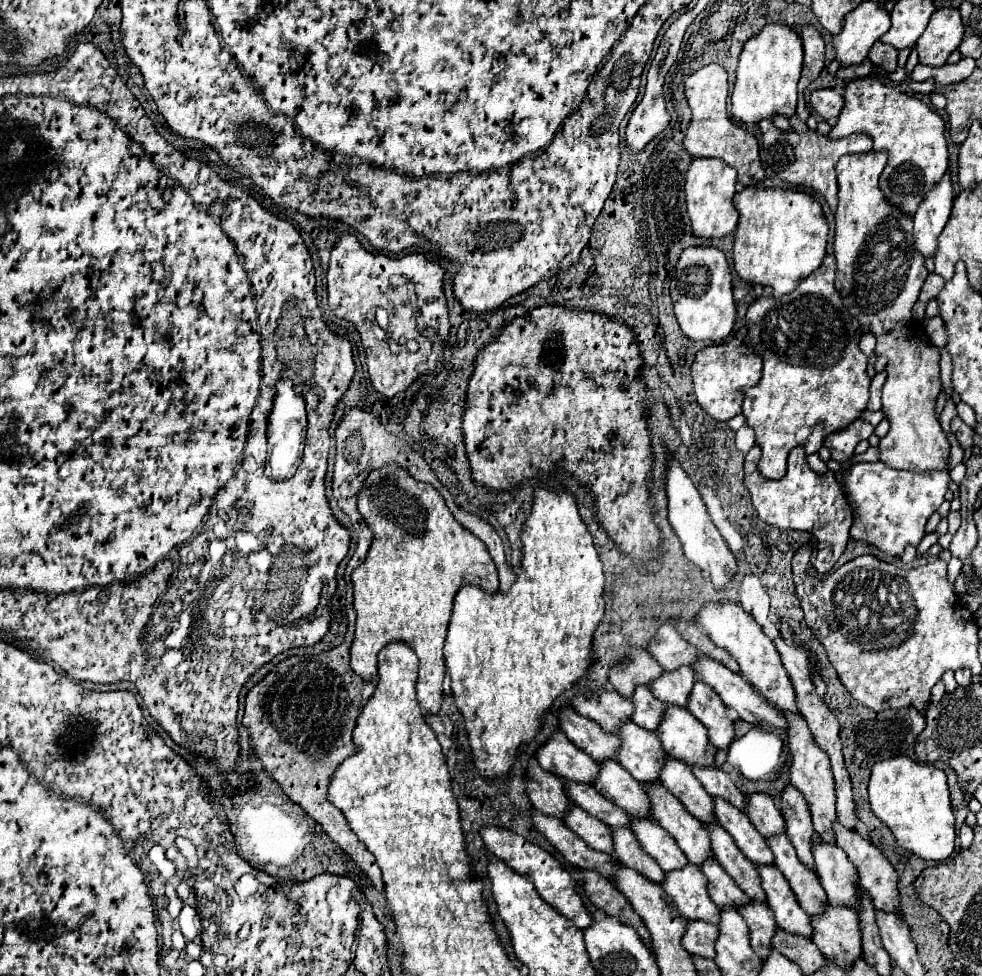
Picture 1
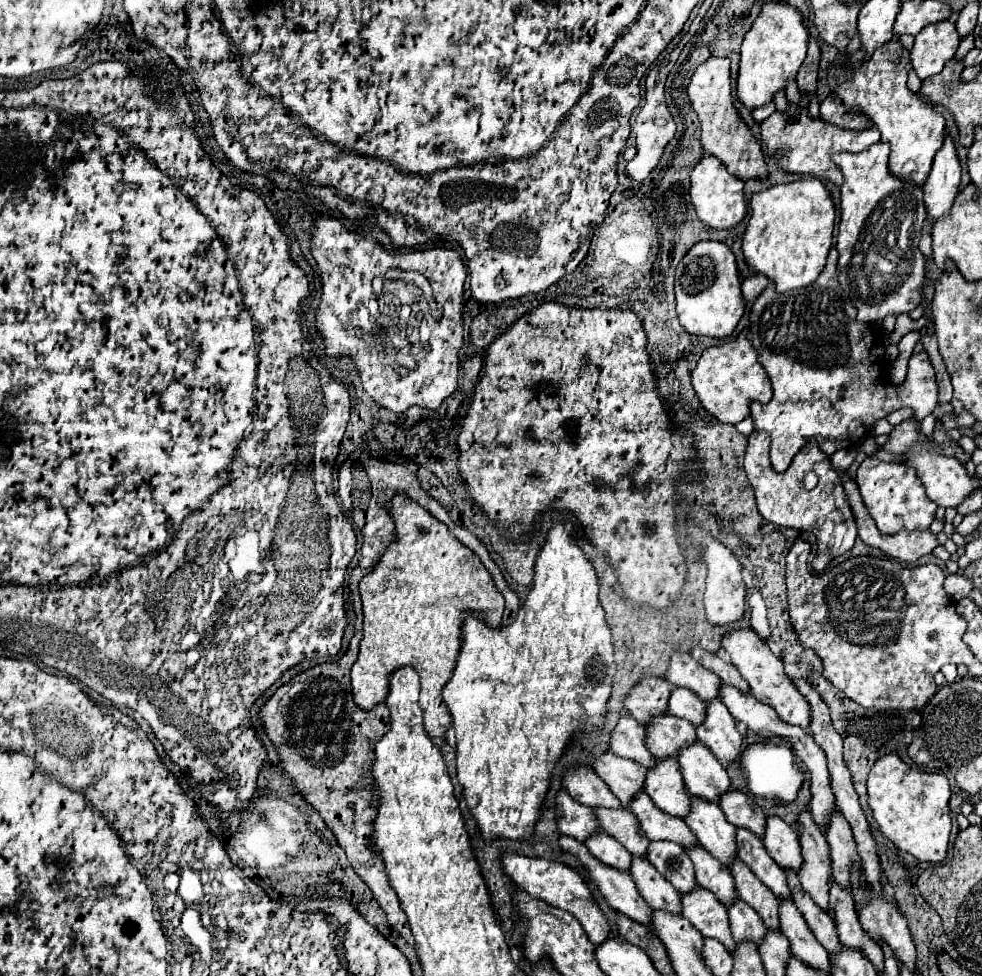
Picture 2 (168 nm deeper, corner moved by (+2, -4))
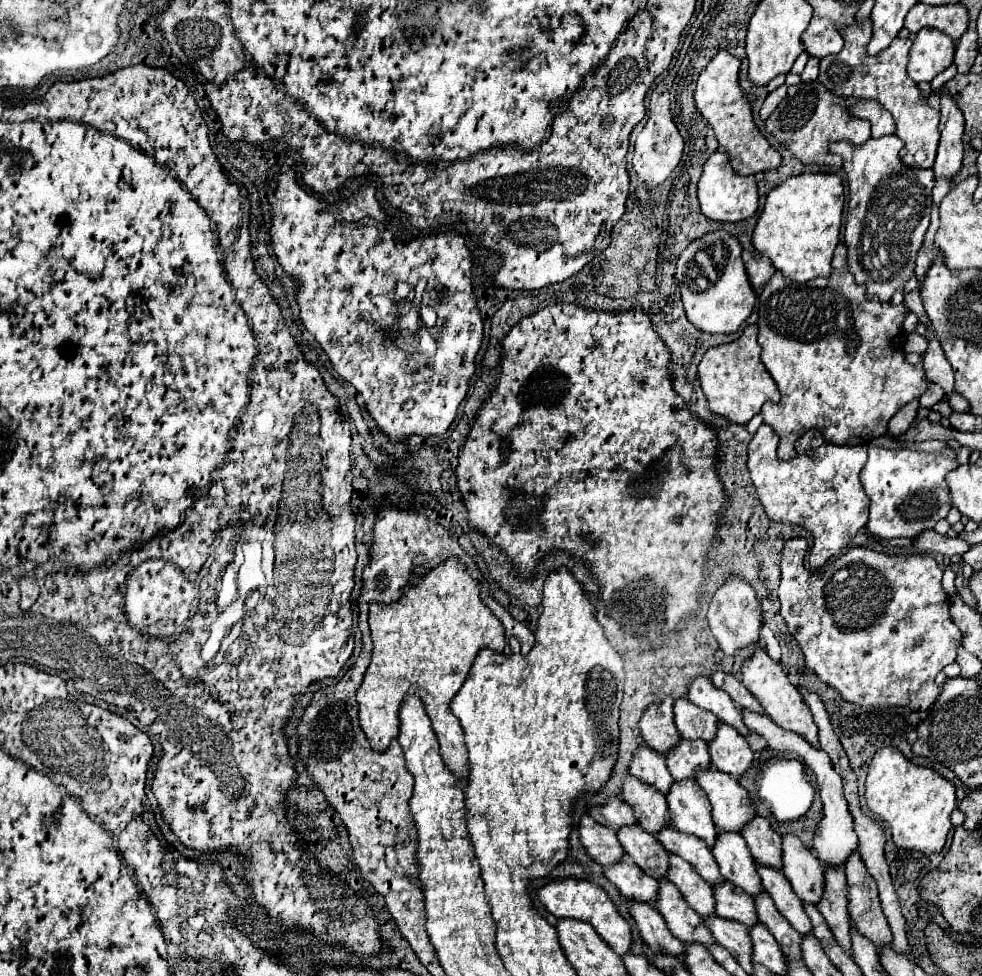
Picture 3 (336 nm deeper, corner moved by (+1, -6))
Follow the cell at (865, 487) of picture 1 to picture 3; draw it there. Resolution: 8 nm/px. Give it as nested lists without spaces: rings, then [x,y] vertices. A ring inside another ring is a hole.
[[[869,446],[869,460],[861,470],[861,484],[871,498],[871,512],[867,520],[867,530],[879,538],[901,538],[901,536],[917,536],[923,530],[933,530],[933,526],[943,520],[951,510],[951,494],[945,482],[945,476],[959,466],[955,450],[943,452],[917,452],[909,448],[877,448]]]

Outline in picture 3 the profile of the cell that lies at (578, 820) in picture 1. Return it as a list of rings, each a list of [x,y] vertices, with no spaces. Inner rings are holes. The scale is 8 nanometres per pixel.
[[[625,860],[619,862],[619,866],[607,866],[603,868],[605,876],[619,888],[619,892],[633,900],[633,902],[657,902],[659,896],[659,884],[655,878],[649,878],[639,870],[639,866],[631,866]]]

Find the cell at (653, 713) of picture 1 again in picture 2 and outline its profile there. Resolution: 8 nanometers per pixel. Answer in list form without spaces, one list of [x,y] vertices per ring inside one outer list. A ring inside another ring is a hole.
[[[672,714],[652,716],[646,724],[646,748],[654,756],[676,756],[678,748],[696,740],[696,726]]]

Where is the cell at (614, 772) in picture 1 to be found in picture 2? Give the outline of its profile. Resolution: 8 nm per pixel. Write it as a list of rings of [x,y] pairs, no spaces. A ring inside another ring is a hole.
[[[638,792],[622,808],[630,810],[638,818],[640,828],[646,832],[646,836],[650,840],[670,840],[670,842],[682,844],[686,848],[688,848],[688,844],[698,842],[696,836],[690,832],[690,828],[686,828],[682,818],[670,816],[670,814],[662,812],[660,808],[656,808],[656,804],[652,802],[652,798],[646,792]]]

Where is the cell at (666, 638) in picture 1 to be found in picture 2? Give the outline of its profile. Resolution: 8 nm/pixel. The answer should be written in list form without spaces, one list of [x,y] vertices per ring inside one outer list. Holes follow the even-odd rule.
[[[674,650],[670,664],[668,664],[666,680],[674,686],[682,686],[682,688],[696,692],[704,702],[716,698],[718,688],[720,688],[718,676],[702,668],[702,664],[698,664],[690,654],[682,650]]]

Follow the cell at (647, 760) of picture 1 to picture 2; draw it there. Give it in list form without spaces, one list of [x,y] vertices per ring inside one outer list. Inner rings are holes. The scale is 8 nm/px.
[[[668,756],[664,760],[656,760],[654,766],[648,768],[644,778],[644,792],[666,814],[682,816],[682,812],[686,812],[688,792],[684,790],[676,758]]]

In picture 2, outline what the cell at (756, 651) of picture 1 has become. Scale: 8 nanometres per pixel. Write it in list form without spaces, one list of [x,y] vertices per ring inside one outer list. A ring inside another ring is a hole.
[[[738,628],[738,630],[732,630],[732,632],[724,634],[720,638],[720,646],[722,646],[724,652],[730,654],[732,664],[738,668],[742,678],[748,682],[750,692],[756,700],[772,706],[784,722],[796,724],[804,730],[808,728],[808,724],[810,724],[810,704],[806,704],[802,694],[794,688],[792,680],[786,676],[782,660],[772,654],[768,644],[764,640],[760,640],[758,634],[752,628]]]

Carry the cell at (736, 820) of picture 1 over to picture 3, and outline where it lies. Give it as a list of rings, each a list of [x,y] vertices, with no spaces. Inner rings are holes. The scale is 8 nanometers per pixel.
[[[757,864],[757,872],[763,880],[763,888],[767,890],[767,894],[773,898],[775,906],[781,910],[781,914],[789,920],[789,924],[801,934],[811,934],[813,932],[813,926],[809,922],[809,916],[805,914],[803,910],[803,902],[799,902],[797,894],[793,892],[789,880],[777,872],[777,870],[771,870],[769,866],[759,866]]]

